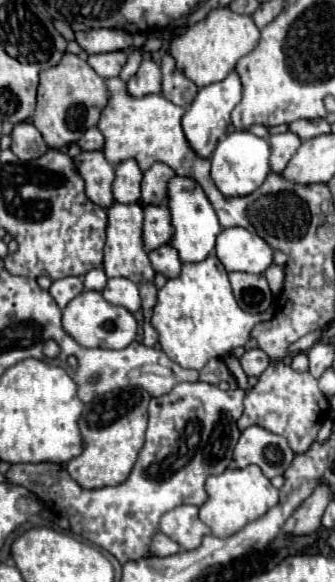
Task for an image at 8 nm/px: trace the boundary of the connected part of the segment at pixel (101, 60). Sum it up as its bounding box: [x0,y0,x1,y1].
[88,51,128,77]

